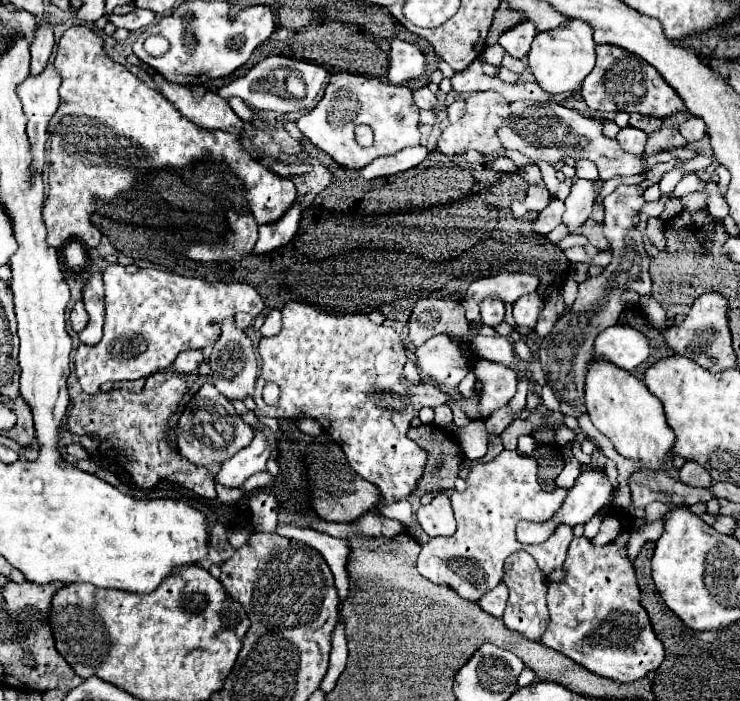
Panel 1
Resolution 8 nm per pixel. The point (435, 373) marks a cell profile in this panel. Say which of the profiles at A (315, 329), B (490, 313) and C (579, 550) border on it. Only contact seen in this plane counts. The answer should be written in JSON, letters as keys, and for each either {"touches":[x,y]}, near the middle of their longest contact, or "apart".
{"A":{"touches":[435,384]},"B":"apart","C":"apart"}

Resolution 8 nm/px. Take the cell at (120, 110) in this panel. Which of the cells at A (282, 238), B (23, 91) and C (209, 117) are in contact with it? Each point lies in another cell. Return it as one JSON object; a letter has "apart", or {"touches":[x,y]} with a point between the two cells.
{"A":{"touches":[279,218]},"B":{"touches":[55,110]},"C":{"touches":[194,122]}}

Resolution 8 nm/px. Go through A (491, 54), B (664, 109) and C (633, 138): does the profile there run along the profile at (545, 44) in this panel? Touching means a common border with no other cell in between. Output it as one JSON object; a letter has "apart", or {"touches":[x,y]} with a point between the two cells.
{"A":"apart","B":{"touches":[591,70]},"C":"apart"}

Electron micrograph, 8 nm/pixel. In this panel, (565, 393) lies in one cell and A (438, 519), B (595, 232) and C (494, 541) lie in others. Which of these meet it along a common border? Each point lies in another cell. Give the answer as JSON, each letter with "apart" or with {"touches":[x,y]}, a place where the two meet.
{"A":"apart","B":{"touches":[605,236]},"C":"apart"}

